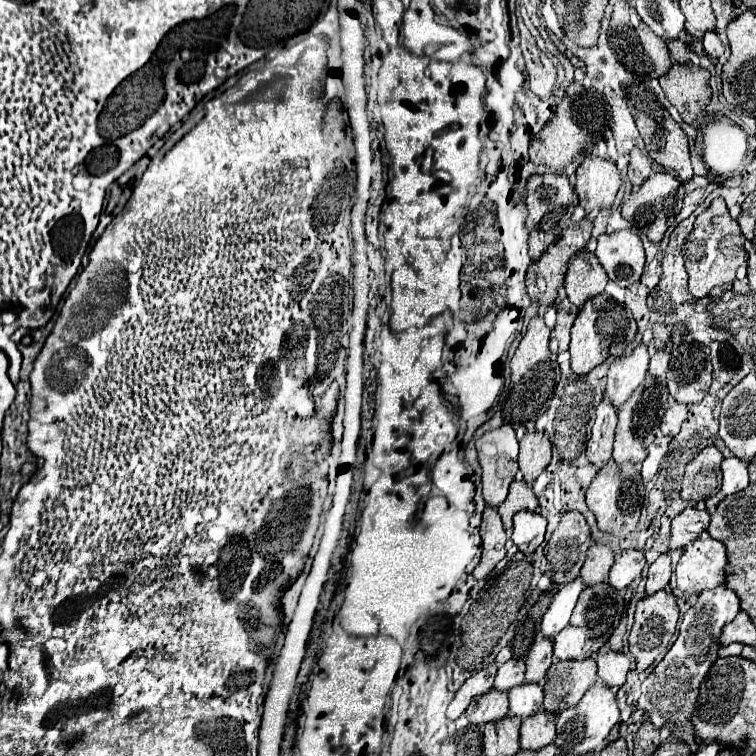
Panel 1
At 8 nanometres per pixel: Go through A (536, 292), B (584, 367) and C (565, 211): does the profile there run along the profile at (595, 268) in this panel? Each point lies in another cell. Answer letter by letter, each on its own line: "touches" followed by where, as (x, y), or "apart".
A: touches (571, 259)
B: touches (591, 297)
C: apart

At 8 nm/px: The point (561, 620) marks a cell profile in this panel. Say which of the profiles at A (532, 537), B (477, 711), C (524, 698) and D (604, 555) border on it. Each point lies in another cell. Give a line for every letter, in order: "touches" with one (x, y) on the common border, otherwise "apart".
A: apart
B: apart
C: apart
D: touches (582, 580)

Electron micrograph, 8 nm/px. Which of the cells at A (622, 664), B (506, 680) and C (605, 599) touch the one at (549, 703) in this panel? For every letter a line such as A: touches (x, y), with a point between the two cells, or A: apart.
A: touches (596, 667)
B: apart
C: touches (573, 660)

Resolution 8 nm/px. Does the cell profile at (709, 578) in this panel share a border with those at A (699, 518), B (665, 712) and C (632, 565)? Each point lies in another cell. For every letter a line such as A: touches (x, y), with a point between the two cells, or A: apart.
A: touches (695, 539)
B: touches (707, 589)
C: apart

